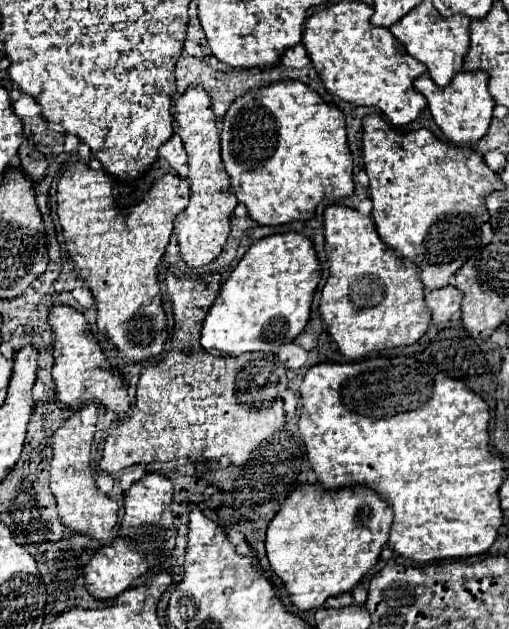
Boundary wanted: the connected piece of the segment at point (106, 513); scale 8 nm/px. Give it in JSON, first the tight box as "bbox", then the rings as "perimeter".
{"bbox":[50,403,118,541],"perimeter":[[[90,403],[88,407],[78,409],[66,423],[54,433],[52,437],[52,465],[50,465],[50,489],[56,497],[56,507],[58,515],[64,527],[70,531],[76,531],[84,537],[100,539],[106,541],[110,537],[112,527],[118,521],[118,503],[110,499],[108,495],[100,493],[92,471],[90,471],[90,447],[94,442],[100,442],[94,439],[96,433],[96,424],[98,421],[98,404]]]}

